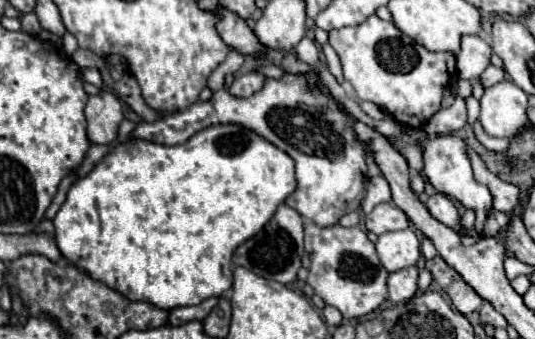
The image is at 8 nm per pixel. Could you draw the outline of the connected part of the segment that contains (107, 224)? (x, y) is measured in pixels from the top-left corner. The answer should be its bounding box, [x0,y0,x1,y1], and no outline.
[53,125,295,309]

